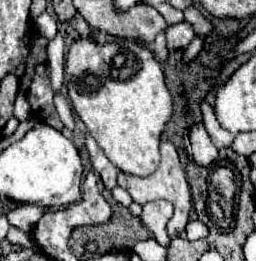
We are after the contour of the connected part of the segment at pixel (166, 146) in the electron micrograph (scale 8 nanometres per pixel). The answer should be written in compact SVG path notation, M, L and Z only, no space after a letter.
M162 141L160 143L160 151L162 151L162 161L160 161L160 167L152 175L136 177L136 175L128 175L128 173L120 171L118 173L118 185L124 187L132 195L132 199L136 203L140 203L140 205L156 201L156 199L170 201L174 205L174 217L168 223L168 233L174 239L174 237L178 237L184 231L184 227L188 223L188 213L192 209L192 195L190 195L190 185L186 181L186 173L184 173L184 167L182 167L180 159L178 159L176 147L170 141Z

